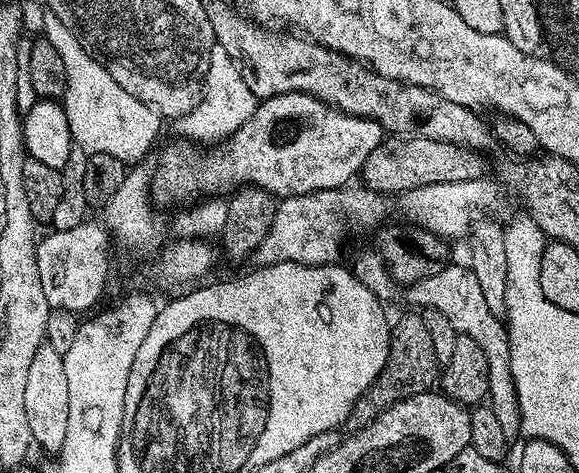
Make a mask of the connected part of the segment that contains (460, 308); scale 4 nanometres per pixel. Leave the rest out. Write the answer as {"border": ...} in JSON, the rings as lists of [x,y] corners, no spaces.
{"border":[[[448,266],[425,277],[424,280],[418,280],[410,285],[406,292],[411,306],[419,310],[432,308],[434,312],[445,314],[445,318],[449,318],[455,332],[461,336],[473,338],[473,342],[477,342],[477,346],[485,350],[485,362],[489,366],[489,390],[487,391],[489,407],[493,410],[493,414],[497,414],[497,423],[500,424],[507,441],[514,441],[515,436],[520,435],[519,403],[513,382],[513,372],[510,370],[510,342],[506,325],[500,317],[493,314],[493,310],[489,310],[485,302],[485,294],[482,293],[481,285],[477,282],[477,274],[473,274],[467,266],[463,268]]]}

